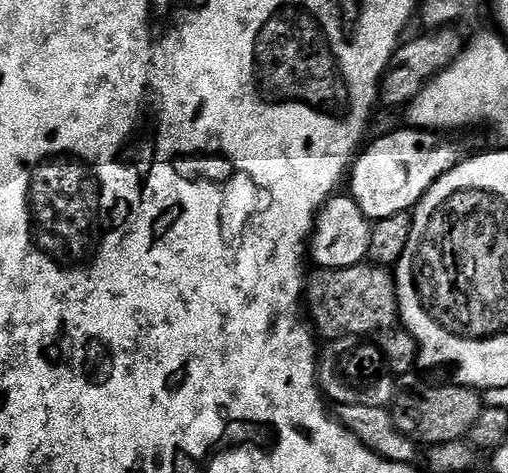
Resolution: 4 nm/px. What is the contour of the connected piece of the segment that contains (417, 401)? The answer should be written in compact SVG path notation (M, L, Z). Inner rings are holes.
M456 382L441 384L438 388L425 388L418 396L404 396L392 405L393 421L398 430L418 446L465 440L483 407L483 396L478 389L463 388Z

